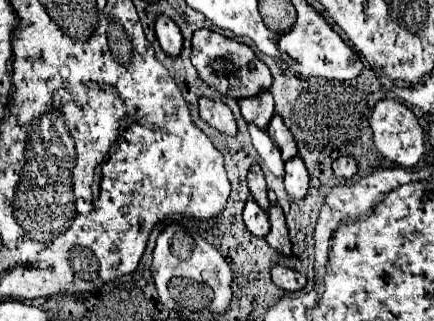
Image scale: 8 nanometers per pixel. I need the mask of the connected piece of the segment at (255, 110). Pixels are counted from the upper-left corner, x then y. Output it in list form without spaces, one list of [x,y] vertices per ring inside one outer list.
[[[259,92],[253,98],[239,100],[239,108],[247,124],[255,124],[257,128],[267,130],[267,124],[273,116],[273,96],[269,92]]]

